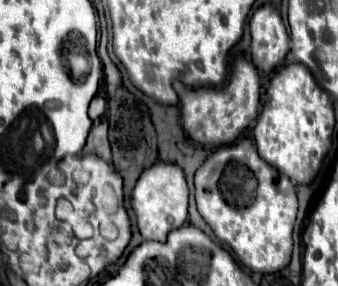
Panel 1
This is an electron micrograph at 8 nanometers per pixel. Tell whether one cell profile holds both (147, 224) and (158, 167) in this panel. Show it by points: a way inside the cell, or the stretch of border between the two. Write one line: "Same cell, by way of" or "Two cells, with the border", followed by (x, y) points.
Same cell, by way of (150, 207)

